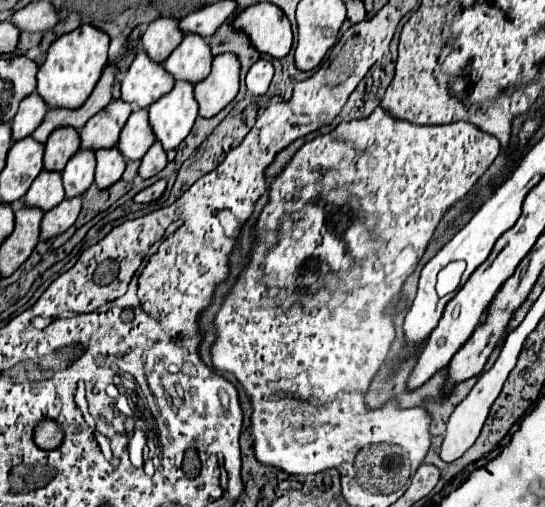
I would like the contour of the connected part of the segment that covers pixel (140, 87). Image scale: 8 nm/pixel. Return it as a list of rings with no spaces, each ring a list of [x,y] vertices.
[[[139,52],[137,58],[133,60],[133,64],[129,66],[127,74],[123,76],[121,80],[121,100],[129,102],[135,110],[141,110],[141,108],[149,108],[157,98],[165,96],[167,92],[171,92],[175,80],[173,76],[169,76],[163,68],[163,64],[153,64],[145,52]]]

